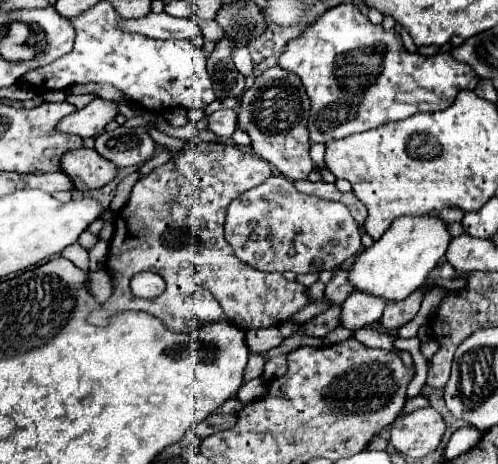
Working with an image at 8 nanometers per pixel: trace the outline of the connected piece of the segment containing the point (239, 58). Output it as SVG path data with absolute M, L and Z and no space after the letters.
M238 50L238 52L234 52L234 64L236 64L236 68L238 68L244 76L250 76L250 74L252 74L254 62L252 62L248 50Z

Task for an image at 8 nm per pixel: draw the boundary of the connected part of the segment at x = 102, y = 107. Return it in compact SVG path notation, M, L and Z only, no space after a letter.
M96 98L92 100L88 106L68 114L66 118L62 118L56 126L58 132L66 132L66 134L78 134L80 138L88 138L88 136L98 136L104 126L116 118L116 106L108 100Z

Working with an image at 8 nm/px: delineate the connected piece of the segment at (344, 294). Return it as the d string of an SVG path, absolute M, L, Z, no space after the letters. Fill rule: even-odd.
M336 270L336 272L334 272L334 278L326 284L324 296L326 296L332 304L342 304L352 292L354 292L354 286L350 286L348 270Z

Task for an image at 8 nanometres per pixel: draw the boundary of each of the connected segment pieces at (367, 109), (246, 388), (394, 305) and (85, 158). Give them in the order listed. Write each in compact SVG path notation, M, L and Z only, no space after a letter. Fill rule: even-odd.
M340 2L338 6L318 16L310 26L306 26L298 38L286 44L278 64L302 78L302 84L306 86L306 92L312 100L308 122L310 140L324 144L328 140L346 138L348 134L364 132L418 112L446 110L452 106L460 90L474 90L478 84L478 76L474 74L474 70L456 62L448 52L440 52L434 56L408 52L394 28L384 30L382 24L372 24L368 16L362 14L360 8L352 2Z
M256 378L256 380L246 382L246 384L240 388L240 392L238 392L238 400L244 402L244 404L250 404L250 402L256 402L258 398L262 398L264 392L266 392L264 382L262 382L260 378Z
M418 288L414 290L414 294L410 294L410 298L404 298L402 302L388 302L380 318L380 324L388 330L398 330L400 326L404 326L416 316L416 312L420 310L422 298L424 298L424 292Z
M78 148L62 156L62 172L72 180L76 190L94 190L116 176L116 166L96 150Z

